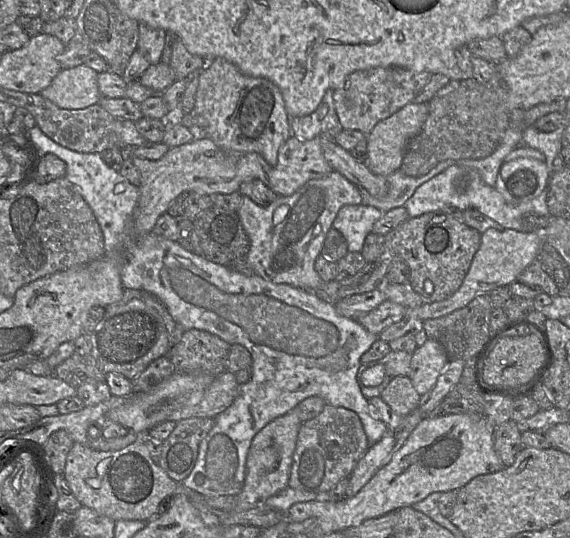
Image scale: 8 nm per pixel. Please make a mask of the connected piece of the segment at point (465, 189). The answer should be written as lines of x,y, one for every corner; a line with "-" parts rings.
455,163
428,182
419,186
414,194
405,202
404,207
410,218
447,209
476,209
499,223
504,229
523,231
524,215
536,214
539,216
549,216
547,195
548,186
540,195
532,200
519,205
510,205
504,200
503,196
495,187
489,186
483,182
476,170

